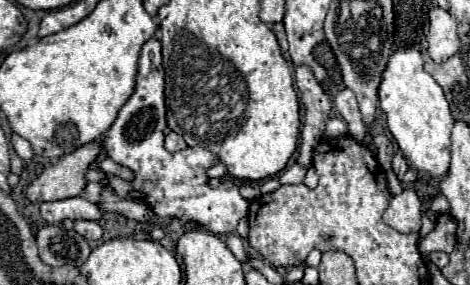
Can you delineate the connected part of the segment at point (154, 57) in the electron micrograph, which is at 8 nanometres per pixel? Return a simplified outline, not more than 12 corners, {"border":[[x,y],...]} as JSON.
{"border":[[161,43],[141,49],[135,93],[105,133],[155,215],[233,233],[249,201],[207,185],[217,157],[169,153]]}

